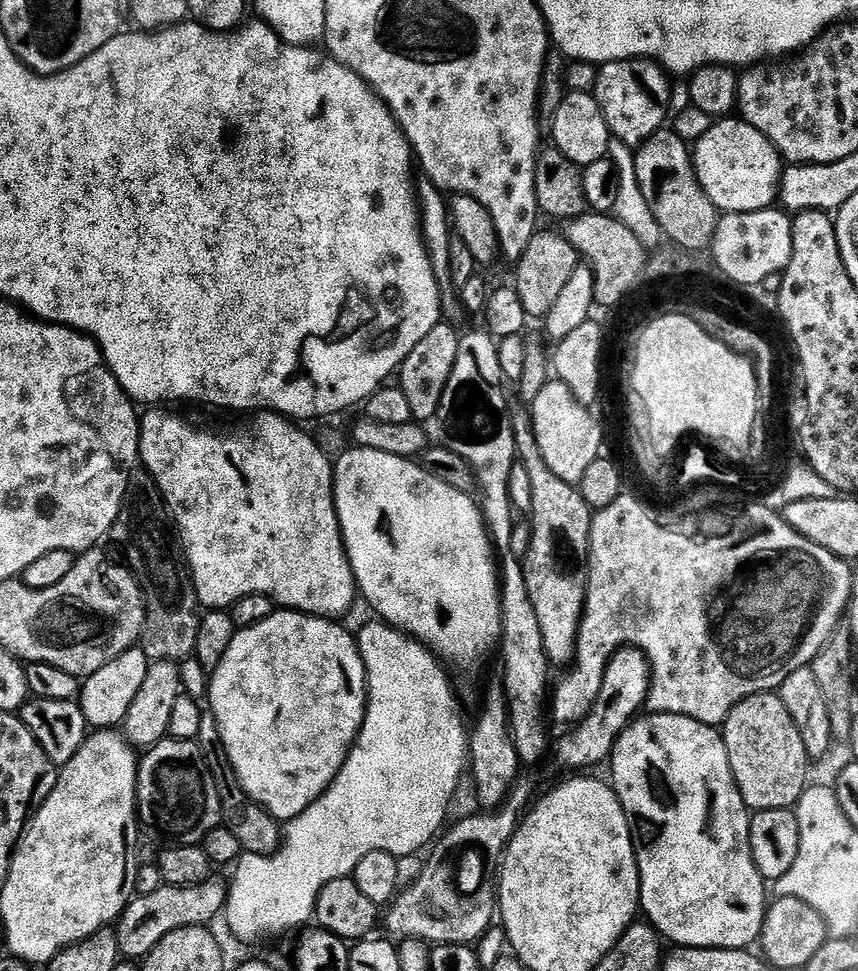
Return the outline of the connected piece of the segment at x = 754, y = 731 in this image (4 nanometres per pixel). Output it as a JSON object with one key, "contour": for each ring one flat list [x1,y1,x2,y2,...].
{"contour":[[777,693,751,695,740,702,724,720,721,736,726,742,727,757,730,758,736,785,749,811,757,813,772,809,793,809,805,797,810,784,810,761,806,754,806,746,793,715]]}

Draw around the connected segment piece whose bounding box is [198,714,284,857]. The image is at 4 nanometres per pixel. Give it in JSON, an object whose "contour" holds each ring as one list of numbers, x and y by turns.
{"contour":[[204,714,202,718,198,743,205,757,207,757,208,768,212,771,212,777,218,786,218,794,224,802,223,823,226,828,228,824,229,834,240,843,239,851,249,852,255,856,275,856,284,844,284,828,281,821,274,819,261,804,254,803,246,794,244,787,238,782,230,758,224,749,224,743,218,730,218,722,211,714]]}

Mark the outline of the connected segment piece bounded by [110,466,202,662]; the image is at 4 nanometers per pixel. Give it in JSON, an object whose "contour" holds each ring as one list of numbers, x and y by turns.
{"contour":[[143,466,133,468,128,479,128,492,124,505,110,533,118,547,124,551,127,567,142,593,142,604,146,611,142,616,142,628,138,648,149,657,149,661,170,660,181,662,193,655,198,642,201,613,192,612,197,603,192,586,192,572,182,551,182,545,174,531,168,505,156,484,155,478]]}

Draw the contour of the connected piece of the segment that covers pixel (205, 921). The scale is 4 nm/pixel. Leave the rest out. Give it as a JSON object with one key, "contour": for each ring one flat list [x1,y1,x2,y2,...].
{"contour":[[209,878,198,886,185,888,160,887,149,896,136,896,128,903,128,909,118,921,121,941,148,940,155,942,183,928,202,928,211,925,211,920,228,904,228,888,217,878]]}

